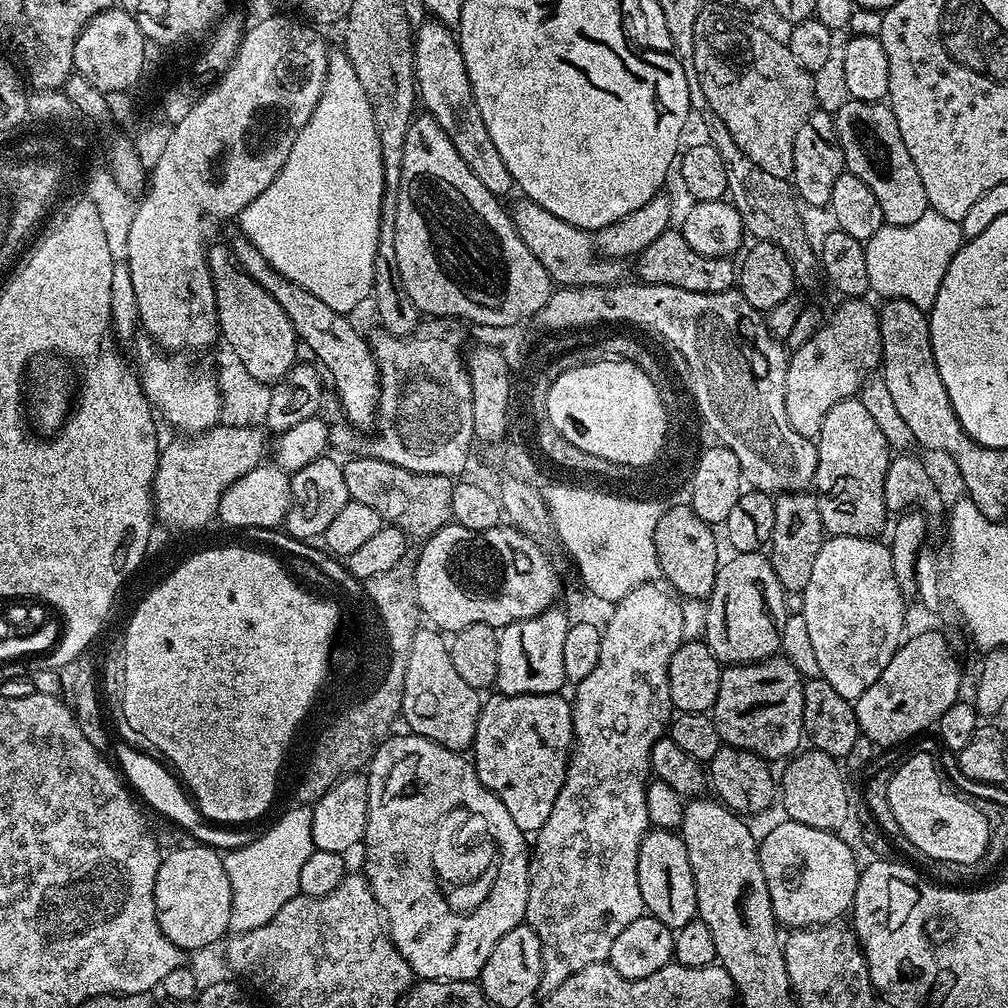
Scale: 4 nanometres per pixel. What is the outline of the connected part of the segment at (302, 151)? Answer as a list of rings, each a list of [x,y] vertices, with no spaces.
[[[343,50],[328,53],[326,86],[310,122],[302,126],[294,146],[290,146],[290,158],[278,170],[274,182],[246,206],[238,217],[243,239],[248,240],[266,258],[266,262],[278,274],[293,280],[302,290],[310,290],[314,298],[322,298],[330,310],[345,314],[371,297],[374,292],[374,262],[380,241],[380,207],[384,197],[382,174],[382,150],[378,134],[374,130],[374,114],[354,74],[354,66]]]

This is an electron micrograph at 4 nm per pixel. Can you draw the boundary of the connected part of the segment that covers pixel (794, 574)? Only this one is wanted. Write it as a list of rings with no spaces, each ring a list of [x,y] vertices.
[[[811,491],[781,492],[775,497],[775,502],[774,534],[770,541],[774,574],[778,574],[778,582],[782,582],[785,593],[800,594],[803,593],[806,582],[810,582],[818,550],[822,550],[826,539],[822,510],[818,510],[818,502]]]

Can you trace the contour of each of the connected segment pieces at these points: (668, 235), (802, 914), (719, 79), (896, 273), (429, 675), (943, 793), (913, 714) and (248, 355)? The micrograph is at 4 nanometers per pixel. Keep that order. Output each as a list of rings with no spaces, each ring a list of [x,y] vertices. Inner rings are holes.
[[[678,230],[664,232],[638,257],[639,279],[646,284],[669,284],[691,292],[727,292],[737,283],[738,268],[731,259],[719,256],[710,258],[690,250],[686,238]]]
[[[787,818],[781,821],[758,844],[777,925],[795,930],[840,920],[852,907],[861,870],[847,839],[836,832],[802,826],[802,822]]]
[[[712,2],[698,14],[698,22],[694,22],[691,71],[702,86],[702,94],[706,94],[707,109],[722,118],[726,130],[730,130],[730,138],[738,142],[738,150],[742,150],[750,162],[762,166],[766,174],[788,180],[794,166],[794,138],[798,138],[798,130],[802,130],[810,114],[818,108],[813,73],[798,66],[798,58],[790,54],[787,43],[781,37],[779,40],[766,29],[747,24],[742,17],[735,16],[740,14],[729,8]]]
[[[931,210],[922,214],[918,222],[910,222],[910,226],[885,223],[878,234],[864,244],[862,272],[867,287],[869,284],[888,300],[914,302],[914,306],[931,310],[938,298],[942,278],[946,278],[946,270],[965,239],[957,221],[942,218],[942,214]]]
[[[424,626],[414,634],[406,665],[402,720],[404,724],[408,723],[409,733],[424,736],[452,752],[464,754],[471,749],[478,730],[482,696],[477,689],[466,686],[466,681],[456,673],[454,662],[450,662],[448,646],[449,641],[435,627]]]
[[[916,752],[909,760],[904,760],[900,765],[898,763],[895,765],[888,787],[890,810],[896,819],[899,835],[904,835],[922,855],[929,856],[932,860],[941,860],[944,864],[971,866],[986,854],[986,846],[990,838],[988,823],[983,811],[977,805],[975,808],[972,805],[975,803],[971,799],[965,798],[963,795],[961,795],[962,797],[955,796],[947,786],[949,787],[938,767],[938,760],[936,764],[935,758],[930,753]]]
[[[920,632],[917,636],[911,636],[901,643],[894,658],[890,658],[890,666],[886,666],[886,670],[878,674],[878,682],[874,682],[874,686],[870,686],[866,694],[854,701],[860,731],[866,738],[870,738],[870,742],[877,749],[892,748],[927,728],[931,729],[940,716],[946,714],[946,710],[950,710],[950,706],[954,706],[962,696],[960,670],[947,638],[940,632]]]
[[[220,242],[209,247],[208,265],[214,282],[219,335],[231,343],[239,360],[246,366],[247,373],[258,382],[272,386],[283,380],[298,363],[298,337],[290,318],[286,318],[286,310],[282,310],[282,306],[270,298],[268,291],[240,269],[233,253],[229,249],[227,252]]]

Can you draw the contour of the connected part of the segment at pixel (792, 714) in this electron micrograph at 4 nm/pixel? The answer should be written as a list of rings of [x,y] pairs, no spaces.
[[[777,654],[760,660],[757,664],[734,664],[725,667],[720,674],[718,682],[718,698],[714,702],[711,715],[721,718],[728,712],[724,704],[736,704],[732,708],[732,717],[728,724],[732,728],[744,728],[748,724],[748,716],[752,716],[752,724],[756,733],[749,740],[740,740],[738,746],[742,750],[750,750],[754,754],[764,757],[769,762],[783,761],[791,757],[801,747],[804,735],[804,680],[800,672],[788,660],[783,660],[783,655]]]

